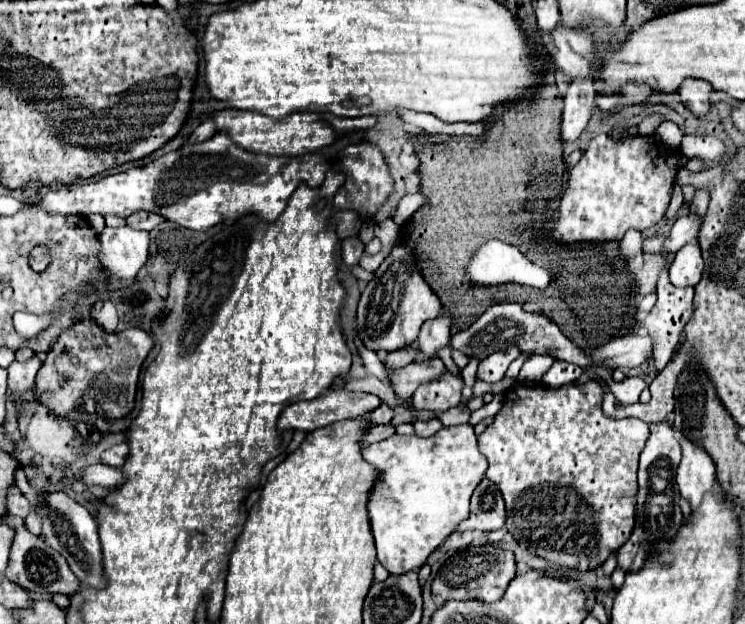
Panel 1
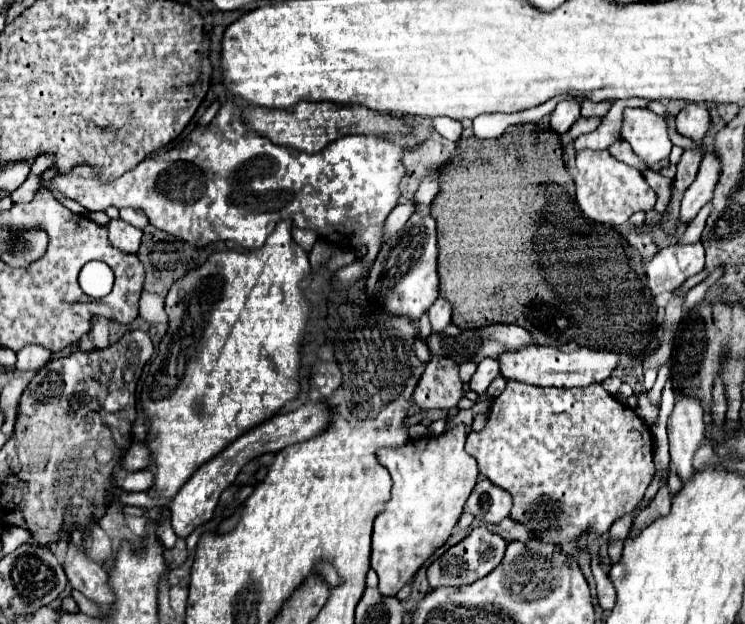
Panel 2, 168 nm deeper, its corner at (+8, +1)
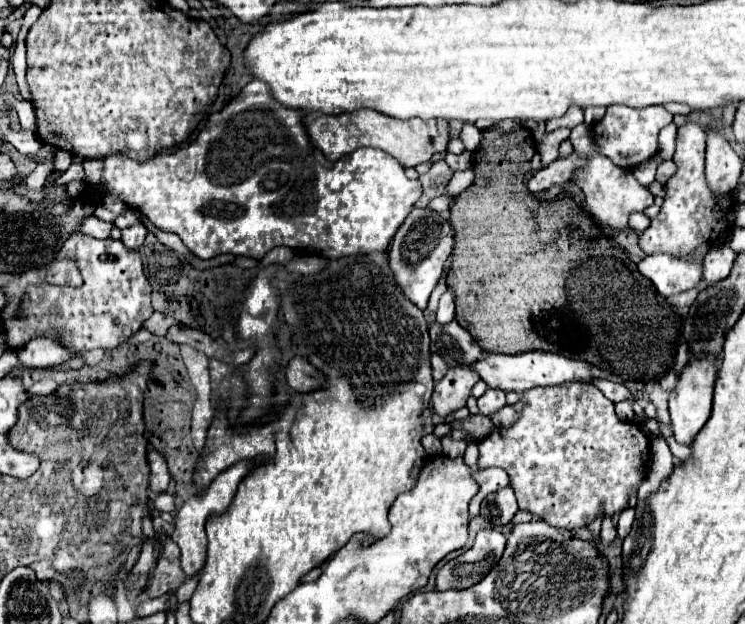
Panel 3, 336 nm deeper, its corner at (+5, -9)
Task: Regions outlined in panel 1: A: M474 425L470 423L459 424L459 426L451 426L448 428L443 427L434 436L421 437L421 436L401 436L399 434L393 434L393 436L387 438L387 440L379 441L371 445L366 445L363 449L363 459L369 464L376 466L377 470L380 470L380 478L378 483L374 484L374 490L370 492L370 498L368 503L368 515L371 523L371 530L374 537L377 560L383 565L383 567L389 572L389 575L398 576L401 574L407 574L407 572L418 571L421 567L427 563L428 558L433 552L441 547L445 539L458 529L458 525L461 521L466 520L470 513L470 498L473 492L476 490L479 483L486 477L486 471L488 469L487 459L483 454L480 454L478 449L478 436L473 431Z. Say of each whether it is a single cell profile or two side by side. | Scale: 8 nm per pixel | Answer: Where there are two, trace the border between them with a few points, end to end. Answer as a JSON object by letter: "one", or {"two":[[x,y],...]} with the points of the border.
{"A":"one"}

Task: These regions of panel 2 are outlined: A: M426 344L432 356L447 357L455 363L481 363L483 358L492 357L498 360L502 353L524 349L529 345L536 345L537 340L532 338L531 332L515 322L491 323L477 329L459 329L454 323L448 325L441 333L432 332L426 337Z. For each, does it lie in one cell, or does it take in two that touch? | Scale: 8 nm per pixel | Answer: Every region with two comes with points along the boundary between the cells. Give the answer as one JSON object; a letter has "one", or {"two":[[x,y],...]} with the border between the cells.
{"A":"one"}

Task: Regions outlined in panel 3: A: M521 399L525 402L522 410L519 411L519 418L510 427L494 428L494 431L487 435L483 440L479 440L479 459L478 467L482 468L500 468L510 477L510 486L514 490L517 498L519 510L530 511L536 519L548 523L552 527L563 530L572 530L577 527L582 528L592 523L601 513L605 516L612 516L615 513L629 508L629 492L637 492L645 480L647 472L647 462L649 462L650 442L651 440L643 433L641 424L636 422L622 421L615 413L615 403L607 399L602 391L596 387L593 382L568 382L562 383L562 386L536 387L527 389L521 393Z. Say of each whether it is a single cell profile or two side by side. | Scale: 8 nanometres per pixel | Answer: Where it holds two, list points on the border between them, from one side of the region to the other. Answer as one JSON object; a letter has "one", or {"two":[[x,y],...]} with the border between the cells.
{"A":"one"}

